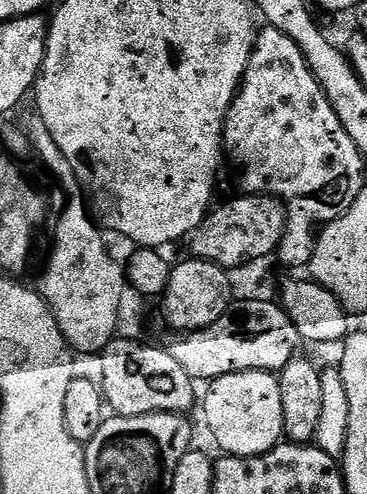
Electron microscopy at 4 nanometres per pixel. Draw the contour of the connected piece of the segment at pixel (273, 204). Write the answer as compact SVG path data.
M247 193L237 194L237 199L224 203L221 207L213 206L204 220L196 226L196 230L190 236L192 243L191 254L198 259L204 259L208 263L216 263L222 268L233 269L240 267L247 259L260 259L279 248L284 230L288 227L288 212L281 200L271 195L249 195Z

